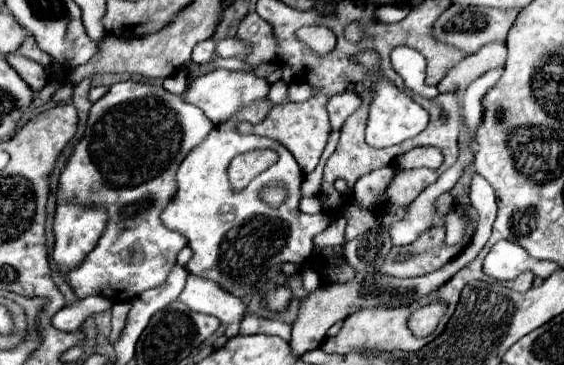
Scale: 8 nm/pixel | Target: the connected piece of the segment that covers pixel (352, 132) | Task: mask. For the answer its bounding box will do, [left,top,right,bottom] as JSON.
[320,107,424,217]

